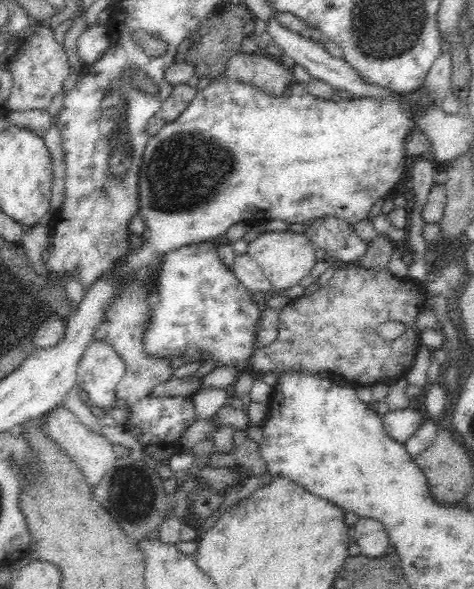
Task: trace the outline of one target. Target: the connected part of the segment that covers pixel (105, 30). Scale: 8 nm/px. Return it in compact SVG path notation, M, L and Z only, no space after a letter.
M95 24L88 26L77 39L77 54L83 66L91 65L101 58L101 54L109 46L109 27Z

